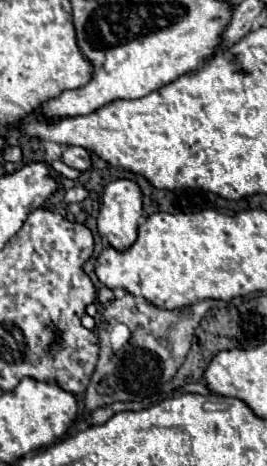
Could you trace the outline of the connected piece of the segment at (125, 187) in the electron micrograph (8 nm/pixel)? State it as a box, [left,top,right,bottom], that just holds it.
[97,179,141,249]

